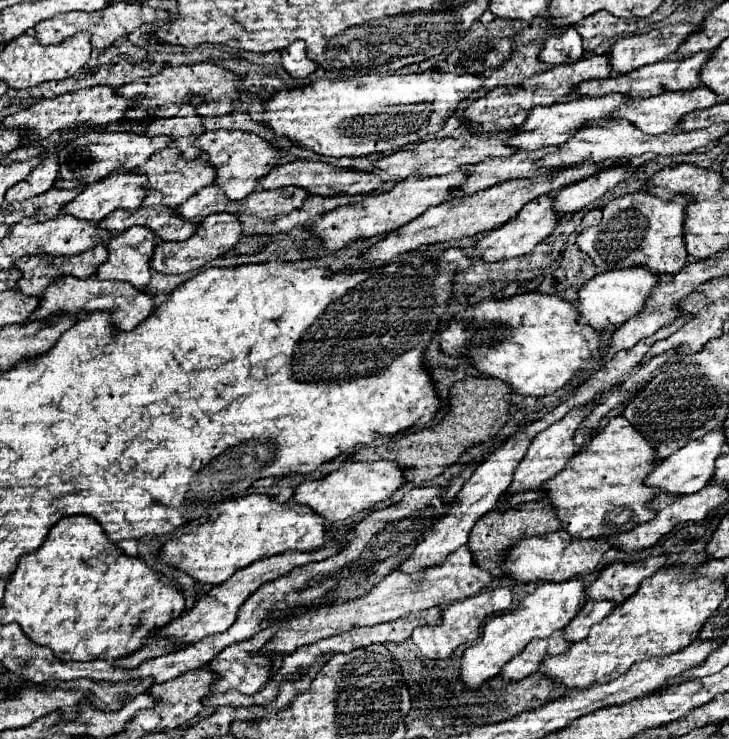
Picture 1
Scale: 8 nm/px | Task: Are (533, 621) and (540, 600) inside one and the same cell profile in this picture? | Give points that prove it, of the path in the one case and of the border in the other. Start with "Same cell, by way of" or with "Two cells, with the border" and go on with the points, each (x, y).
Same cell, by way of (536, 611)

